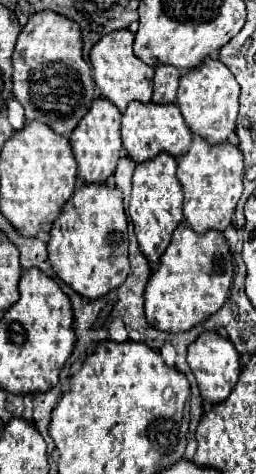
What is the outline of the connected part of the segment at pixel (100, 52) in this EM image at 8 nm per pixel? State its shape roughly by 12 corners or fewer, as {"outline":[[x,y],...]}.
{"outline":[[117,30],[91,50],[93,80],[123,114],[149,102],[153,68]]}

